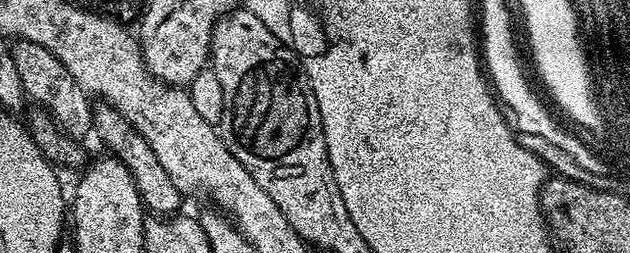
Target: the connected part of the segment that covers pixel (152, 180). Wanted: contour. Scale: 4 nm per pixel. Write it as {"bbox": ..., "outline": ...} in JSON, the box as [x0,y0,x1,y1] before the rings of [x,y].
{"bbox":[92,103,182,219],"outline":[[[100,103],[93,108],[92,127],[94,137],[97,137],[108,148],[105,150],[111,156],[117,157],[130,171],[140,192],[140,200],[149,214],[160,219],[167,219],[181,212],[182,194],[178,187],[174,187],[174,179],[170,179],[170,175],[166,175],[166,167],[162,167],[162,163],[158,163],[148,140],[113,105]]]}

